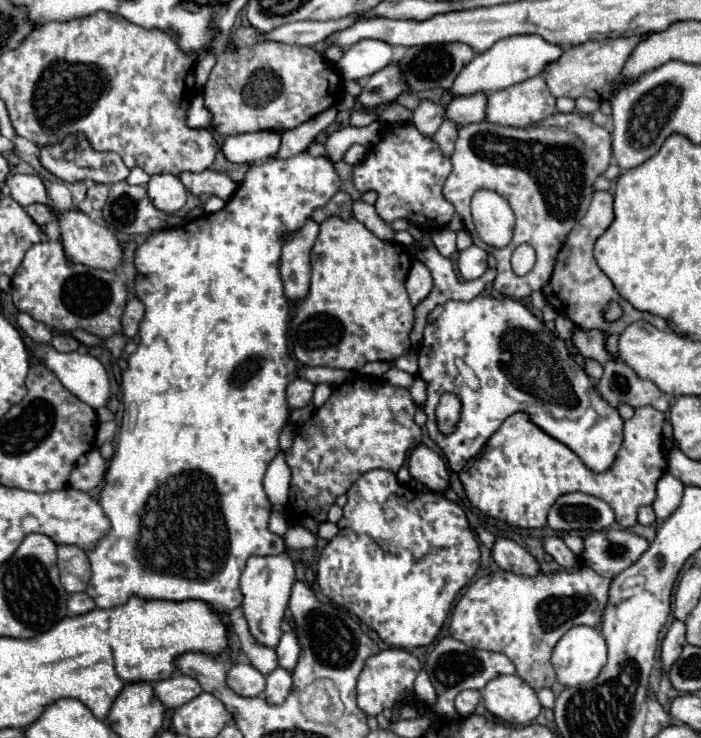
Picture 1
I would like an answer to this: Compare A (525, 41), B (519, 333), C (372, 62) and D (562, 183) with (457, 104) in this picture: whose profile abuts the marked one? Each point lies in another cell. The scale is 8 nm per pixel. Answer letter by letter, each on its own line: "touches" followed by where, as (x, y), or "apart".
A: touches (471, 94)
B: apart
C: apart
D: touches (471, 122)

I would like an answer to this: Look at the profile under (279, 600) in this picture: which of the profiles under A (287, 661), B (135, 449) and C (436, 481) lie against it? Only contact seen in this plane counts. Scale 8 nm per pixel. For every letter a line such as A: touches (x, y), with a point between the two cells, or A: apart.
A: touches (279, 639)
B: touches (244, 568)
C: apart

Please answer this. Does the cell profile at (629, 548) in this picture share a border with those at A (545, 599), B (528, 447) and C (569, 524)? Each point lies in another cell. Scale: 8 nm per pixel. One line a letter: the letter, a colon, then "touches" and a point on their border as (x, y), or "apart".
A: touches (596, 572)
B: touches (624, 527)
C: touches (603, 529)

